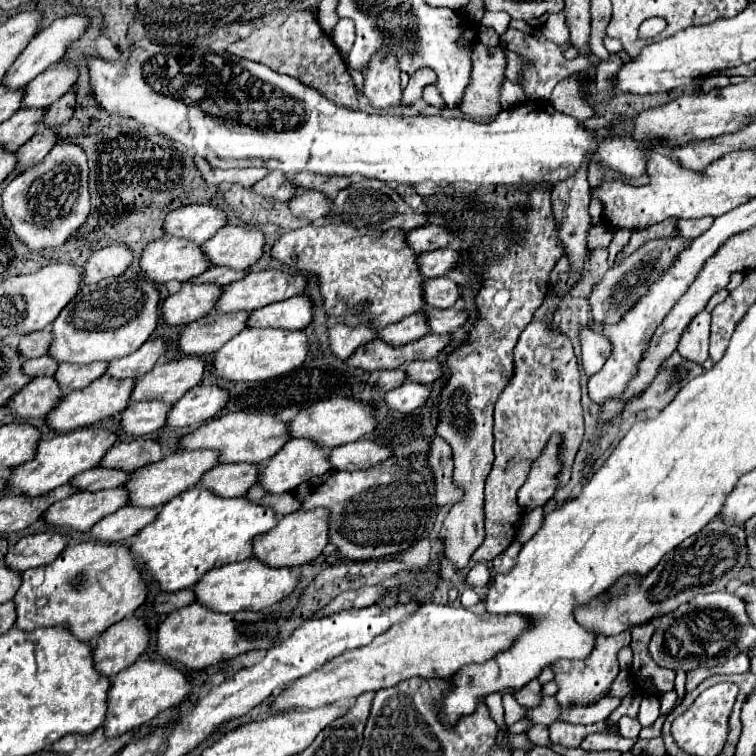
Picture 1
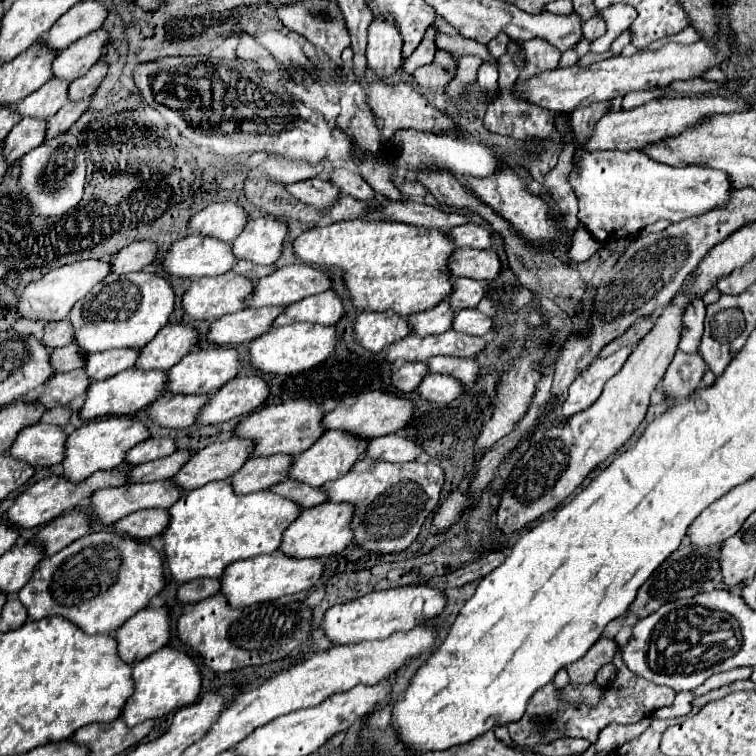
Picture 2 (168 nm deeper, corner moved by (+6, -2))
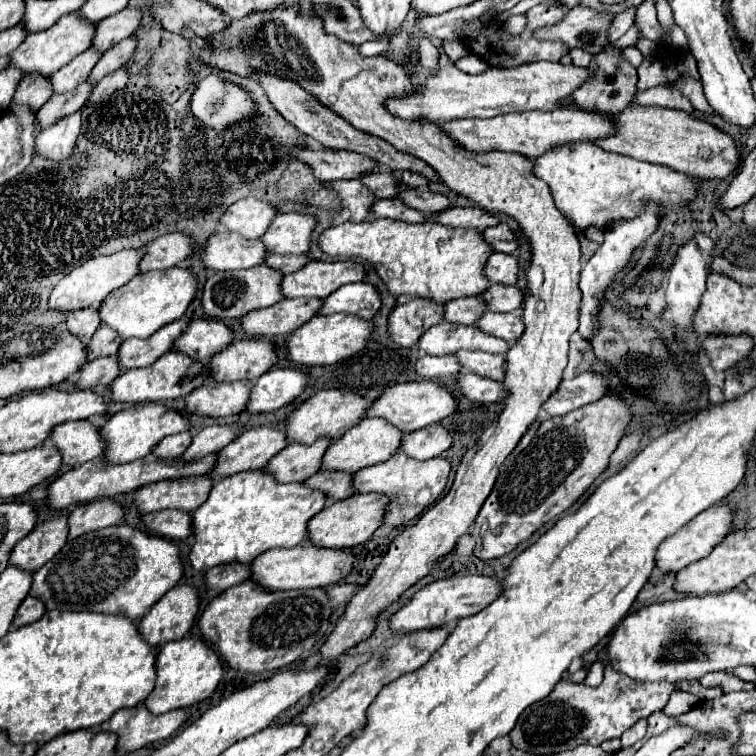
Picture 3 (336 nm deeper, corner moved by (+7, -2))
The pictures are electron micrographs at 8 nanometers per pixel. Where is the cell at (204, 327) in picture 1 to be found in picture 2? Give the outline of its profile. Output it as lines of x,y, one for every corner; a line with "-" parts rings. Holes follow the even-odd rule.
266,306
266,308
246,308
220,320
212,322
208,332
208,342
216,346
240,346
250,340
262,336
272,328
278,314
284,312
286,306

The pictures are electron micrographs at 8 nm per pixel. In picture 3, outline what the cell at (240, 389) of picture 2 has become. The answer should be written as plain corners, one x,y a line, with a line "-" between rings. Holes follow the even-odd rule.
273,368
251,384
245,412
273,412
291,404
307,386
307,374
293,368

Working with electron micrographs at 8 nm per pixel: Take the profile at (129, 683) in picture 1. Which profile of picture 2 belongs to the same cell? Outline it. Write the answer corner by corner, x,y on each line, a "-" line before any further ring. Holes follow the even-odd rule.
164,646
162,650
150,654
142,662
134,664
134,684
136,684
134,696
128,700
128,704
120,716
130,728
140,722
162,718
164,714
168,714
172,710
194,704
202,690
202,672
190,654

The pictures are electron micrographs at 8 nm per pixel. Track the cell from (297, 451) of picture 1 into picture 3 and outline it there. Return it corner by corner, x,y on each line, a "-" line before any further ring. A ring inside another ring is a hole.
365,418
359,424
355,424
353,428
349,428
341,438
333,440
333,444
323,454
321,470
335,470
335,472
355,474
365,466
379,464
379,462
387,460
389,456
393,456
399,450
401,436
403,436
403,432
399,432
397,428
391,428
389,422
385,422
381,418

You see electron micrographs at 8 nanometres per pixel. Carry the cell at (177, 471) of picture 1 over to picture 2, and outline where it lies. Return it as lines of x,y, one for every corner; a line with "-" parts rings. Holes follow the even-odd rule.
236,438
224,442
214,442
198,452
182,466
182,470
172,478
186,492
200,488
214,480
230,478
242,464
252,456
254,440

